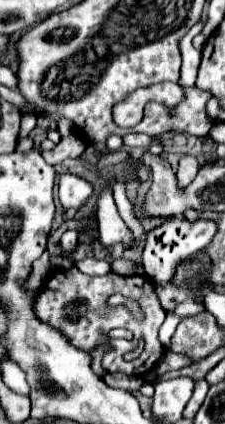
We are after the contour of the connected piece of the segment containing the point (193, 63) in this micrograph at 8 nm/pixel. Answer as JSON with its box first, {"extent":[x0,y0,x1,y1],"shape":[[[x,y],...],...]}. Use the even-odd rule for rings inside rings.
{"extent":[180,22,204,85],"shape":[[[198,22],[180,39],[180,53],[182,53],[182,77],[180,85],[194,85],[196,71],[200,65],[200,51],[192,45],[193,38],[201,32],[204,22]]]}

